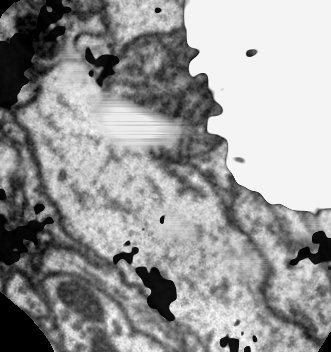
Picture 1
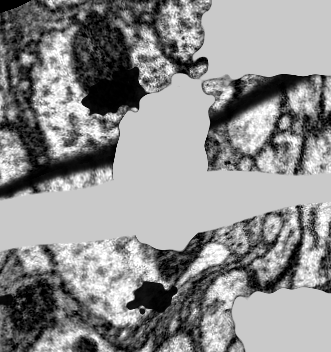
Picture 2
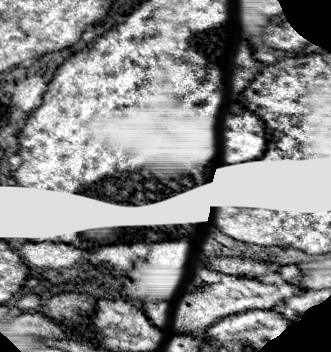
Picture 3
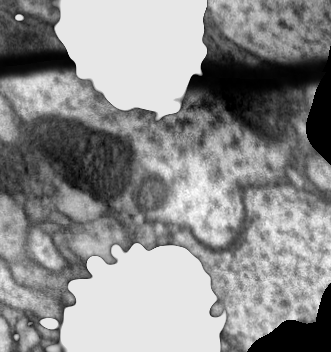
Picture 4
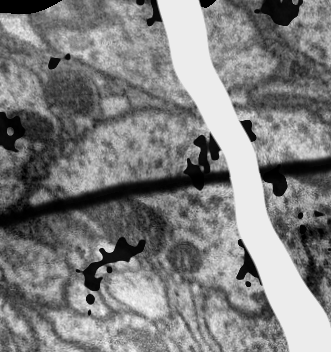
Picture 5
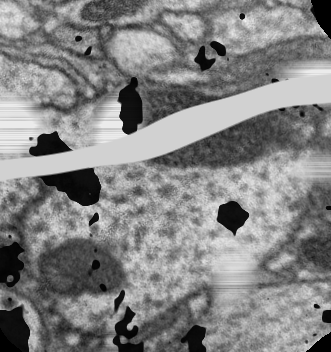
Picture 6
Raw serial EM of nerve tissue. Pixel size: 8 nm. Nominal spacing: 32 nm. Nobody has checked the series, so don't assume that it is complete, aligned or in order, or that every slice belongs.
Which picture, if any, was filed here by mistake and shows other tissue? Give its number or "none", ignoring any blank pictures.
1

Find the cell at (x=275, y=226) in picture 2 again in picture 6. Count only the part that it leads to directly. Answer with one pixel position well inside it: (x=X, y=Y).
(x=189, y=26)

